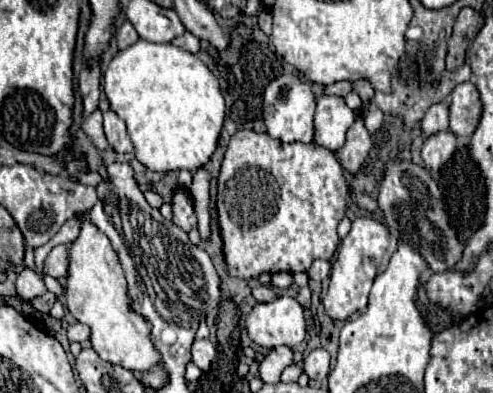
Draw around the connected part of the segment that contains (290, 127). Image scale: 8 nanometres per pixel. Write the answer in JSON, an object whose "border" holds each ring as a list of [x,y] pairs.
{"border":[[[288,72],[274,78],[264,90],[264,124],[272,138],[280,142],[312,142],[314,140],[314,112],[316,96],[312,84],[298,72]]]}

